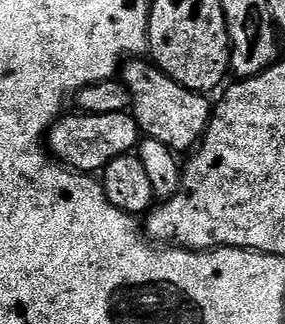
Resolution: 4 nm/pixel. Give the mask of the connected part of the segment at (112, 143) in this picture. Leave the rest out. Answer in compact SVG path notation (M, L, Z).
M129 111L116 114L69 114L54 121L48 133L48 151L60 164L83 174L98 174L118 156L131 155L140 143L138 121Z

